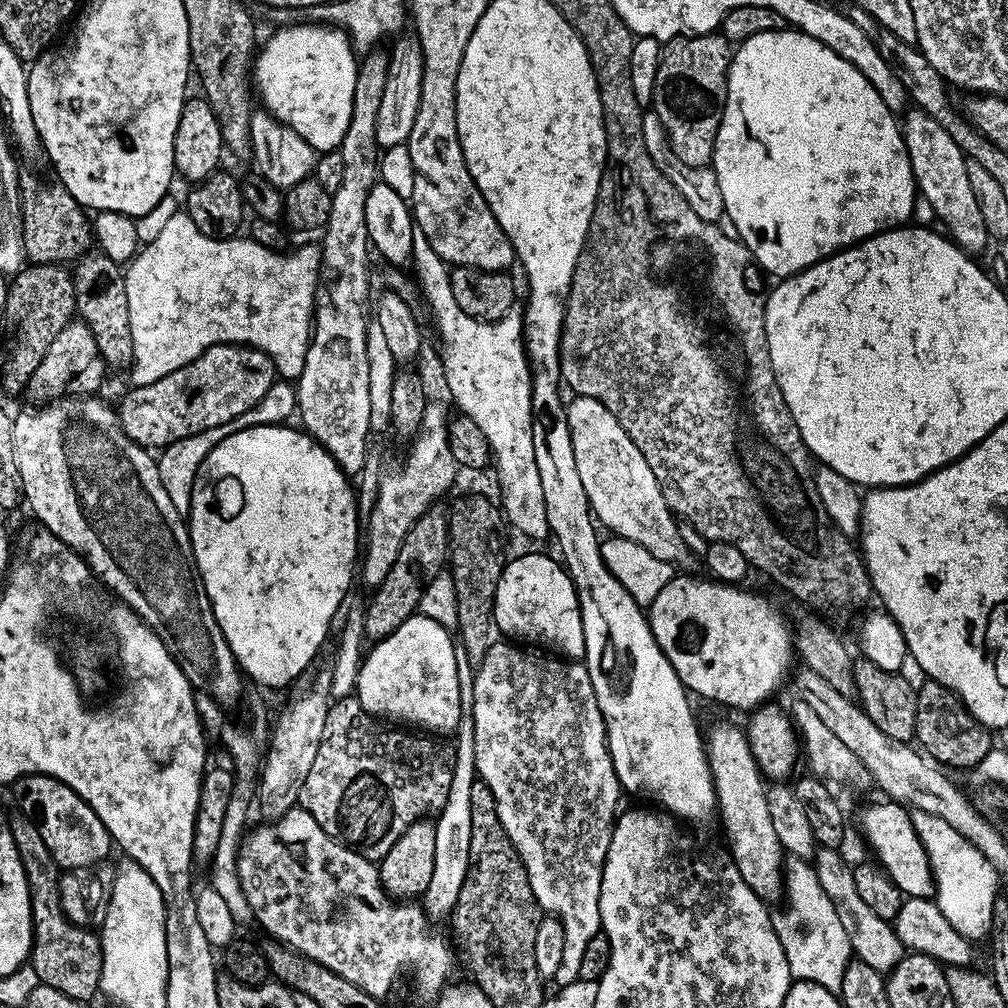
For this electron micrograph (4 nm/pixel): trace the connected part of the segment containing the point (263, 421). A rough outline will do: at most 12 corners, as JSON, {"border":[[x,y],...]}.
{"border":[[280,378],[258,406],[169,444],[156,465],[174,510],[190,510],[206,454],[254,426],[284,424],[296,389]]}

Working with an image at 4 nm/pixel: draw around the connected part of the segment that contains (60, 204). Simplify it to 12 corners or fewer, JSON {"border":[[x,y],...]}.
{"border":[[25,175],[24,254],[75,262],[93,247],[89,213],[65,188]]}

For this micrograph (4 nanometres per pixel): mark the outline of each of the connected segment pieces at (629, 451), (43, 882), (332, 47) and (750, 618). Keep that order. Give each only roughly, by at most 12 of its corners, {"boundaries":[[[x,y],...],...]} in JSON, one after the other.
{"boundaries":[[[602,402],[566,404],[593,517],[690,563],[654,470]],[[8,816],[30,890],[30,966],[75,1000],[100,992],[99,935],[66,918],[38,826]],[[297,22],[254,60],[275,120],[317,153],[350,126],[358,56],[342,29]],[[673,575],[647,609],[689,693],[755,710],[794,632],[744,586]]]}

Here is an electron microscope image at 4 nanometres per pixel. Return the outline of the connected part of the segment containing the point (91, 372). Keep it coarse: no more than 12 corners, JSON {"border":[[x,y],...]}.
{"border":[[84,321],[50,342],[26,396],[94,396],[106,365]]}

